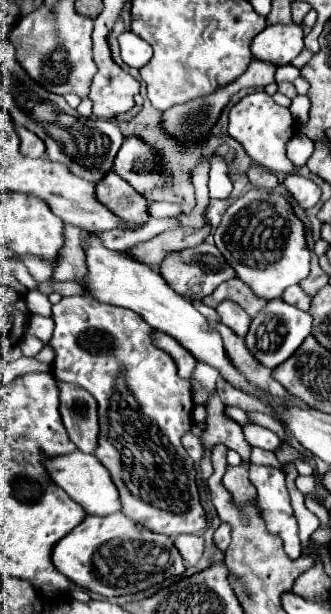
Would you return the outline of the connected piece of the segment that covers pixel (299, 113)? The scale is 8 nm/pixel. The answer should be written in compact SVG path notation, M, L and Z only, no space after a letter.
M295 96L295 98L293 98L293 102L291 102L291 106L289 106L291 116L293 116L299 124L303 124L303 122L307 120L309 106L311 106L311 102L307 100L307 96Z

